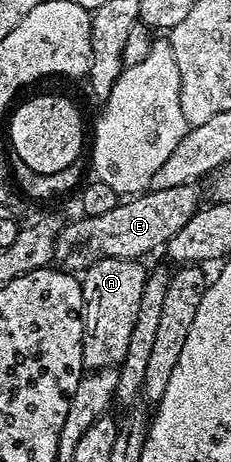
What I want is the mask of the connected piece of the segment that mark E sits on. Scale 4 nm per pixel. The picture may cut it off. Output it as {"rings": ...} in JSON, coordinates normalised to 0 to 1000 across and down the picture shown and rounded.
{"rings":[[[848,394],[758,400],[740,409],[645,409],[511,437],[481,461],[429,461],[429,470],[364,470],[299,483],[251,504],[242,541],[316,543],[368,532],[398,550],[463,561],[589,561],[641,554],[675,532],[714,535],[732,517],[861,455],[870,422]]]}

